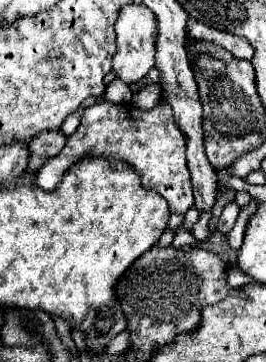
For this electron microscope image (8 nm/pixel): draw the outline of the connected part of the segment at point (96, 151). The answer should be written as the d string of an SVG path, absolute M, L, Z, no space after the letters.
M103 100L91 108L85 108L81 124L71 136L67 136L65 148L39 168L37 186L47 192L55 190L65 170L69 170L69 166L73 166L85 156L119 158L131 164L141 174L145 188L159 192L167 200L171 212L185 214L193 206L193 190L185 160L185 148L185 136L177 128L171 106L165 100L161 100L161 104L151 110L137 110L131 104L125 106Z

